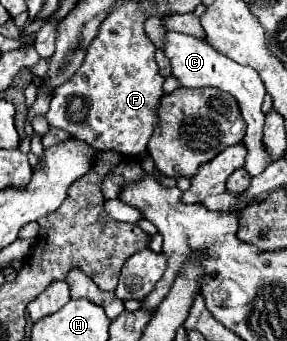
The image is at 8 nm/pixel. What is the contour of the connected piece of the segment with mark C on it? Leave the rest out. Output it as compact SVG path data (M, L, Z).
M167 32L167 38L165 38L165 56L171 60L173 76L181 82L181 86L187 86L187 88L215 86L215 88L221 88L223 92L229 92L229 94L233 94L237 98L241 114L243 114L243 118L247 122L247 134L243 138L243 144L247 146L249 154L247 154L245 170L251 176L259 176L271 164L271 158L267 156L267 148L263 144L265 114L261 110L261 104L263 104L263 96L265 96L265 86L263 86L259 74L251 66L237 64L235 60L219 54L205 40L197 40L193 36L181 34L181 32Z

